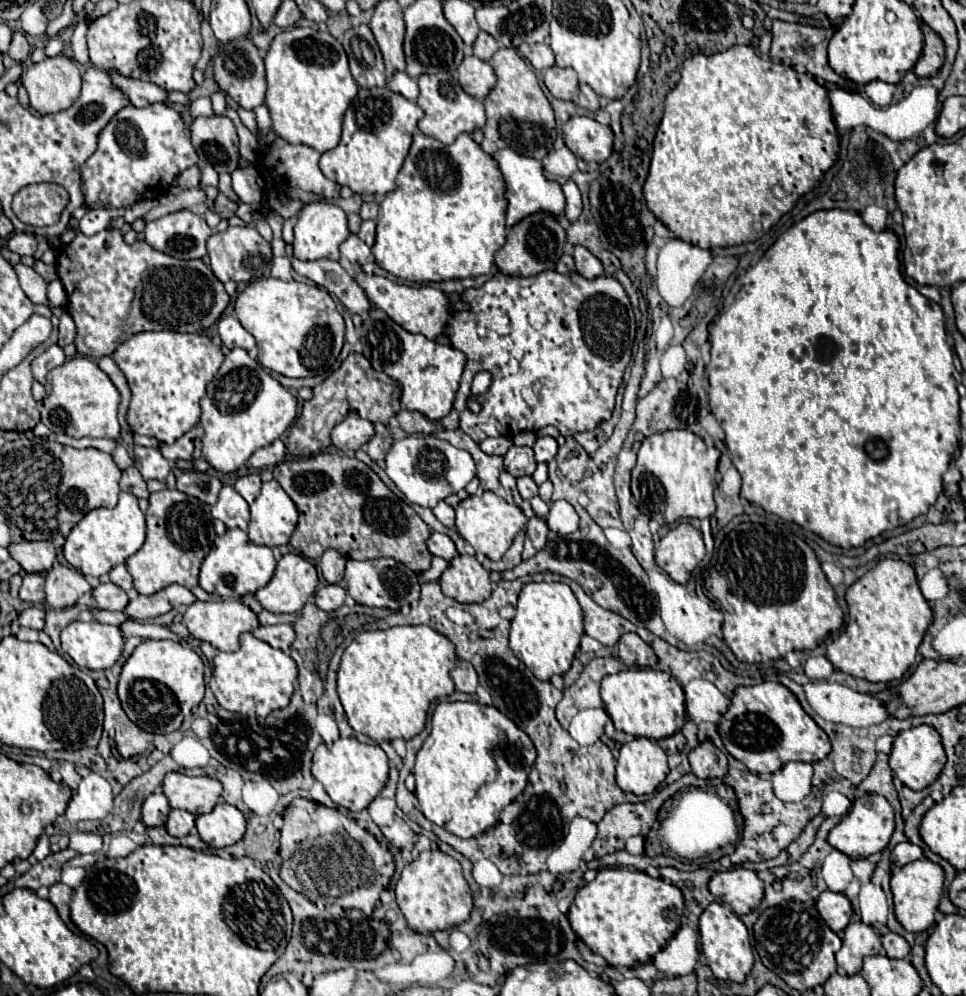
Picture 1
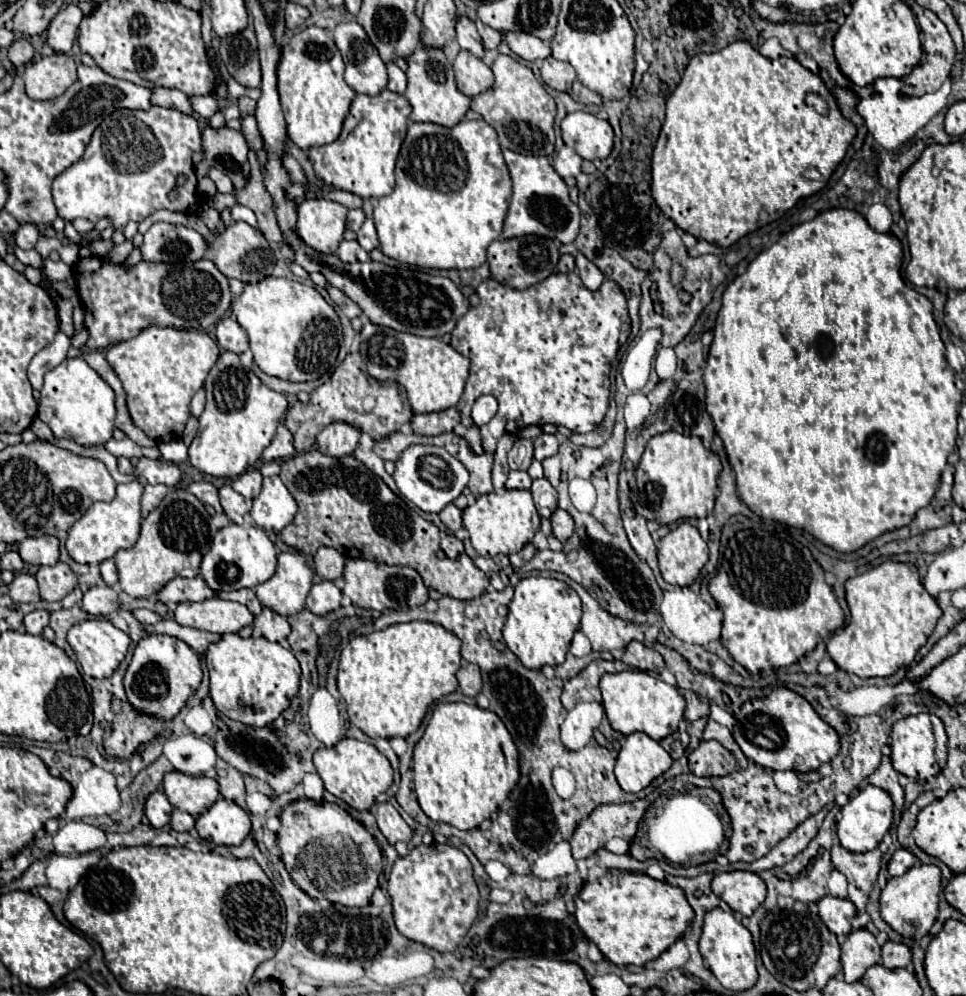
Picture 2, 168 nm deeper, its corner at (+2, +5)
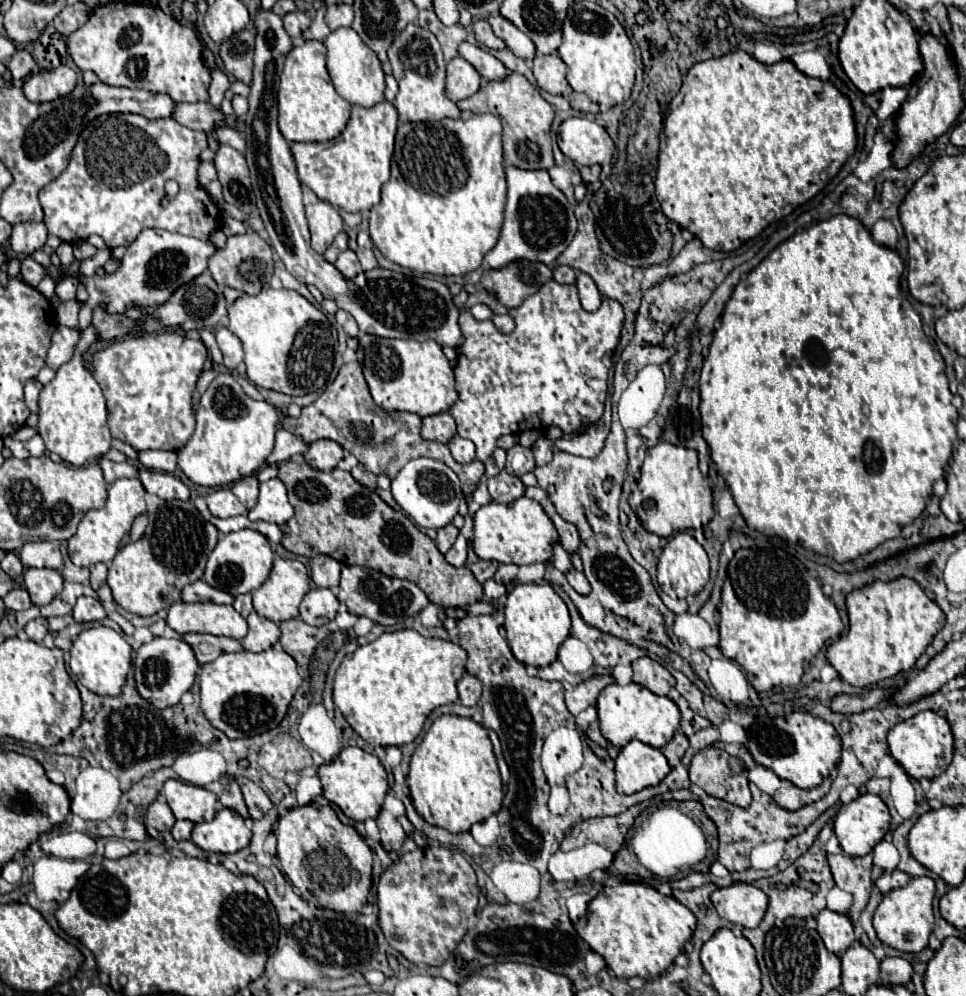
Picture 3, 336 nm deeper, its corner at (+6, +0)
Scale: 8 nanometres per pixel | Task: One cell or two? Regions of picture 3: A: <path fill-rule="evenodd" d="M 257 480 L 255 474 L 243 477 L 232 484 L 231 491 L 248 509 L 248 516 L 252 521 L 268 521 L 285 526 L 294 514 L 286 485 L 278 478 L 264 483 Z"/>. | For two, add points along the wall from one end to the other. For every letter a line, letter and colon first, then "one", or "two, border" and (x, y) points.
A: two, border (260, 483), (256, 503), (248, 510)

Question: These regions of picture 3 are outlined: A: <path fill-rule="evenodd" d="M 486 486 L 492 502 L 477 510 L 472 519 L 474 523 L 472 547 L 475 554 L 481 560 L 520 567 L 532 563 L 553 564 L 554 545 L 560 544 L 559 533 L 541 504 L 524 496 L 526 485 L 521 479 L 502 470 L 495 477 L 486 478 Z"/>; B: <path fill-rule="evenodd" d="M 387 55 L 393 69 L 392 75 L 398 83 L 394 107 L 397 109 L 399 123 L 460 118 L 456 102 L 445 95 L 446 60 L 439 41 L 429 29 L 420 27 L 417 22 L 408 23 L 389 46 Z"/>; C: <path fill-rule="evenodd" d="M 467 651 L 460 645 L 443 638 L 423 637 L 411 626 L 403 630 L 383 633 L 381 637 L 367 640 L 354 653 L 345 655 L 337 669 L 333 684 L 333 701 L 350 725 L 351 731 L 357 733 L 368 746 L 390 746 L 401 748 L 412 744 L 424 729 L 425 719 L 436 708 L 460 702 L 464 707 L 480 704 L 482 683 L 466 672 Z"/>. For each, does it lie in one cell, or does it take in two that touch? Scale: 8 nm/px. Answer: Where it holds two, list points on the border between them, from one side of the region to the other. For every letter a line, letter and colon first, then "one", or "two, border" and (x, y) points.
A: two, border (523, 496), (509, 504), (492, 502)
B: one
C: two, border (465, 671), (455, 683), (459, 700)

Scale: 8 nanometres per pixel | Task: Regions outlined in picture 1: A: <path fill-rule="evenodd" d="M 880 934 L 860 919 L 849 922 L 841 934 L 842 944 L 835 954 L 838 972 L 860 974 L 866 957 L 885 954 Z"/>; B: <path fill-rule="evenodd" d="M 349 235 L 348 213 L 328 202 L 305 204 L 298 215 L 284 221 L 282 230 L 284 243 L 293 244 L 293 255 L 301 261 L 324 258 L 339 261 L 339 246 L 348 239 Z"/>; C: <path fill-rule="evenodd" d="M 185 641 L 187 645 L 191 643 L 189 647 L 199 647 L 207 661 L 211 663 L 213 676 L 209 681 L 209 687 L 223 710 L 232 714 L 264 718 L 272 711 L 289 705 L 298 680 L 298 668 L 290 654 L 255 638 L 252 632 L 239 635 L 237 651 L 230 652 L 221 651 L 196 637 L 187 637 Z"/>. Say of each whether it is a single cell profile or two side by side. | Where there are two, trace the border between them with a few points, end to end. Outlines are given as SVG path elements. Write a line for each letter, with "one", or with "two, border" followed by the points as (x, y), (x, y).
A: one
B: two, border (298, 215), (293, 227), (294, 238), (292, 242)
C: one

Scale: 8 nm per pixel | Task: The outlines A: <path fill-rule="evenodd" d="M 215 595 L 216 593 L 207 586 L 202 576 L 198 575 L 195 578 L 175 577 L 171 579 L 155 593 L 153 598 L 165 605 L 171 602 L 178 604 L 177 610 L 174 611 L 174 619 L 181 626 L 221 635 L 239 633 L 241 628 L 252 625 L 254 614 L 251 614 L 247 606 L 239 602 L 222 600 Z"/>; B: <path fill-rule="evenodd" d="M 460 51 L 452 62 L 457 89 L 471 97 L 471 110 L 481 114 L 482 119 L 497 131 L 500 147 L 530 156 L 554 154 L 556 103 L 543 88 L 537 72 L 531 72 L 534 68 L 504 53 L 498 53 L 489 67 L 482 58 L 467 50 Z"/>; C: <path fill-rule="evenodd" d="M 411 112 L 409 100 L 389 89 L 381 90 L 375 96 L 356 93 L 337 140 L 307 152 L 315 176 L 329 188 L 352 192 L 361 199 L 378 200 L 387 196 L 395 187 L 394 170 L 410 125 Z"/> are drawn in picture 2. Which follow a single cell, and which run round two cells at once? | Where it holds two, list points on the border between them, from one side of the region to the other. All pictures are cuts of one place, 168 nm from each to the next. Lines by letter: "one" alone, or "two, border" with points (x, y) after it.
A: two, border (214, 596), (200, 601), (182, 601), (178, 605)
B: two, border (490, 66), (493, 82), (486, 89), (471, 97)
C: one

